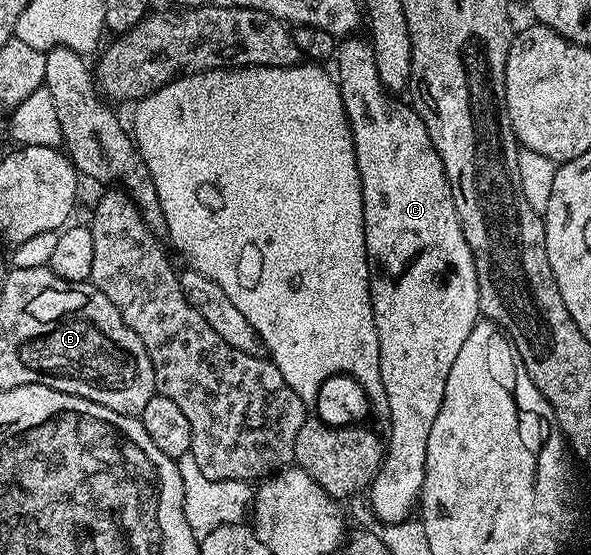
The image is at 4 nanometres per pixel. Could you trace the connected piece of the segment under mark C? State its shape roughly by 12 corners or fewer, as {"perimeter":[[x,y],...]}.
{"perimeter":[[362,35],[337,79],[363,191],[391,437],[374,519],[412,519],[481,318],[425,122]]}

